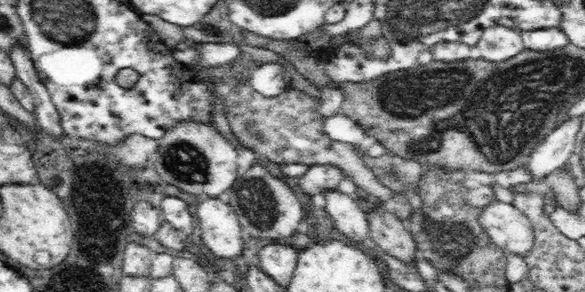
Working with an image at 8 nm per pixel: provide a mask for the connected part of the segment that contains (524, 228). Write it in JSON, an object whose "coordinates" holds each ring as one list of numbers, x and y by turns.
{"coordinates":[[494,200,482,208,481,224,492,243,522,258,534,247,530,220,513,204]]}

